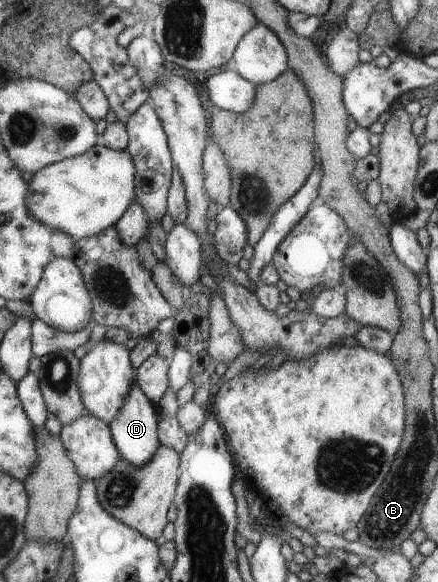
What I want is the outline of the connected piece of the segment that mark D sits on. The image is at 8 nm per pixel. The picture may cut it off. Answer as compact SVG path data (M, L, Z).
M133 373L133 383L124 398L122 407L108 423L112 441L118 450L119 457L126 460L126 463L137 468L144 466L161 445L157 436L157 421L159 420L157 415L157 405L153 404L142 393L140 386L135 382Z

